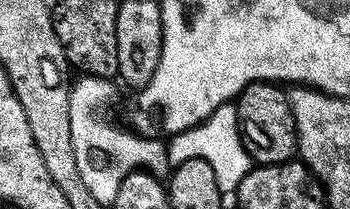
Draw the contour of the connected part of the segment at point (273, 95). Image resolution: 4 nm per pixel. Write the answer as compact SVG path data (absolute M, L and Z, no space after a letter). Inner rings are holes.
M255 82L236 97L238 130L246 152L255 165L282 164L295 155L298 146L298 138L294 131L294 115L290 109L290 97L285 91L281 92L278 88L281 87L274 82Z

